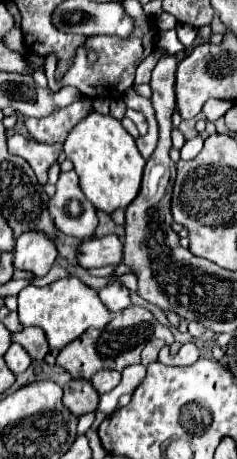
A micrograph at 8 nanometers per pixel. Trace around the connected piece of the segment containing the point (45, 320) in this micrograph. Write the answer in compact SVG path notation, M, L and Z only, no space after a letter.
M77 277L59 279L47 287L27 285L19 295L19 321L23 327L41 327L47 335L51 349L63 349L77 339L85 329L103 329L111 321L109 309L101 303L95 289L81 283Z

